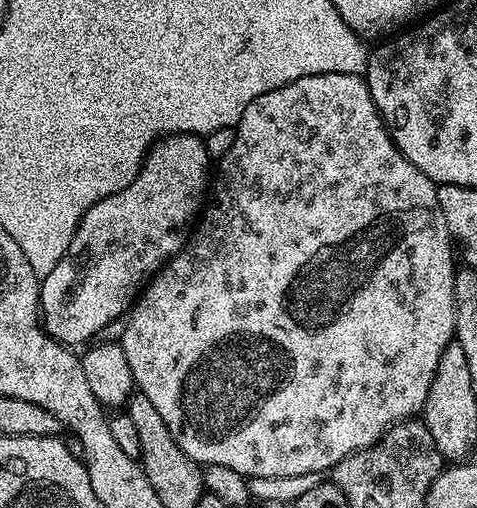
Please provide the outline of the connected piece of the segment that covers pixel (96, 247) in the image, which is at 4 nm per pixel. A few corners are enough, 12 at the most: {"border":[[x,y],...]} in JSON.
{"border":[[166,135],[82,217],[40,284],[44,330],[87,344],[188,243],[199,135]]}

